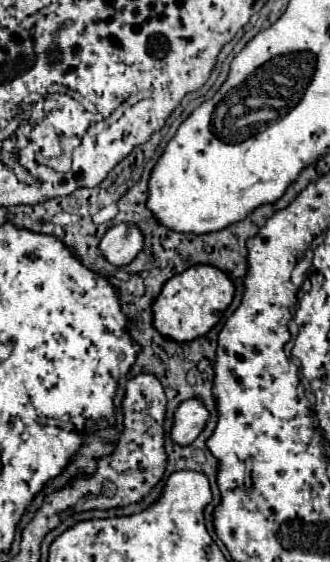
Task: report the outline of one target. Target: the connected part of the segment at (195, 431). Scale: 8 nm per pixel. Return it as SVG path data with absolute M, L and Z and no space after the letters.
M198 399L184 401L174 413L170 439L182 447L190 445L200 435L200 431L204 429L206 419L208 419L208 411Z

